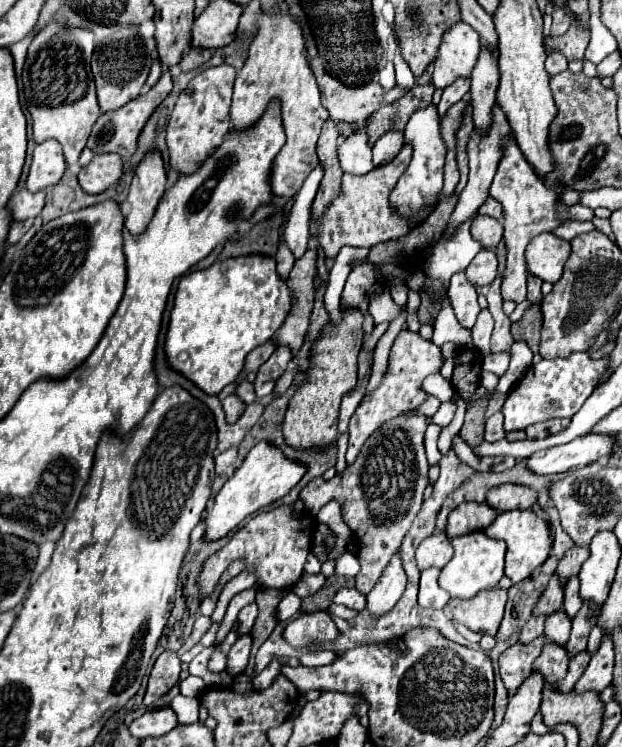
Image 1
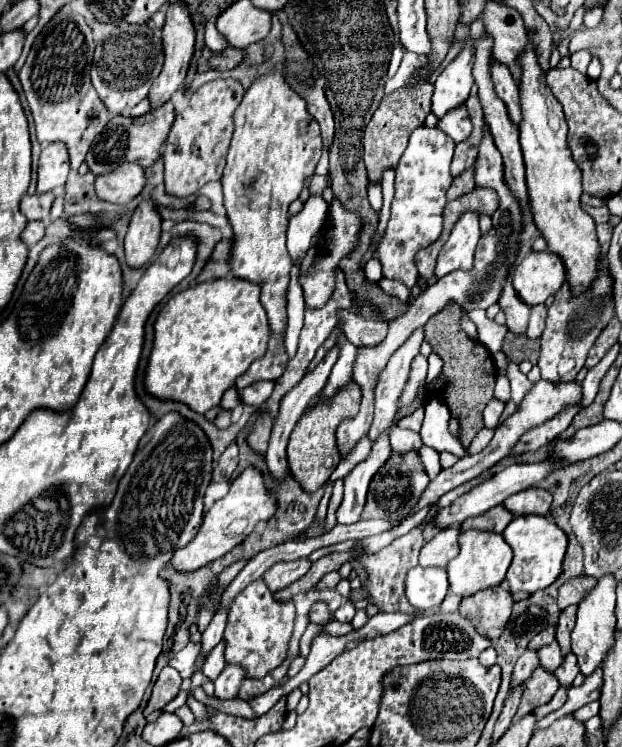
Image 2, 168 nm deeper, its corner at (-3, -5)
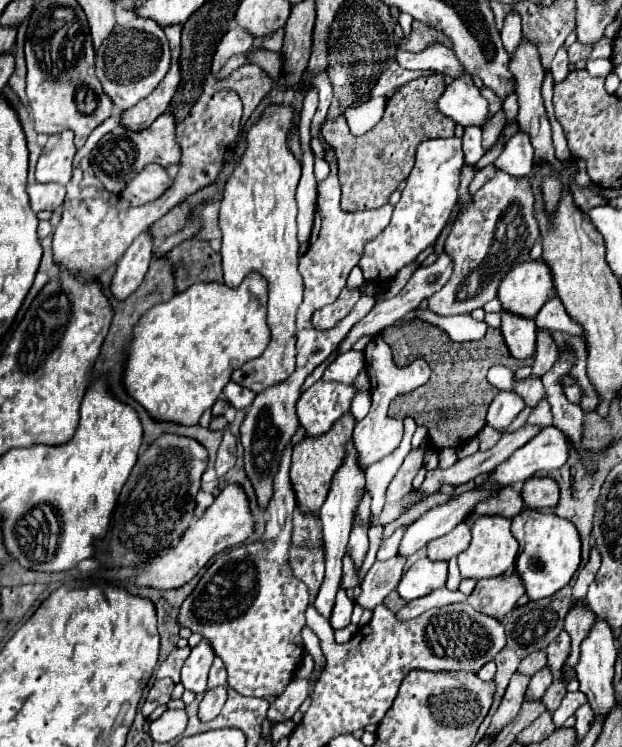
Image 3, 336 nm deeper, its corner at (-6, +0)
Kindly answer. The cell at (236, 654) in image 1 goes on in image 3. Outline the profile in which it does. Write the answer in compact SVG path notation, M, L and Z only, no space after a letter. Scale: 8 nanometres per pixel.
M217 686L209 692L205 692L205 698L199 704L199 720L209 722L209 720L217 718L223 704L225 704L225 698L227 698L227 688L225 686Z

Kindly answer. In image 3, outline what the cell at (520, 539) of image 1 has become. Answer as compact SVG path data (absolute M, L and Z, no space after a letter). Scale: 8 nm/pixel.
M525 508L513 518L513 536L519 542L519 554L515 562L517 574L523 578L529 600L541 600L553 596L569 584L581 562L581 538L577 528L555 514L535 512Z

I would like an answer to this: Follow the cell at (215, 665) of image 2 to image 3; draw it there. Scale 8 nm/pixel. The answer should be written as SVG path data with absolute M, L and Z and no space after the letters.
M215 658L211 670L209 670L209 682L207 682L207 690L215 688L215 686L223 686L227 680L227 672L225 672L225 666L219 658Z

